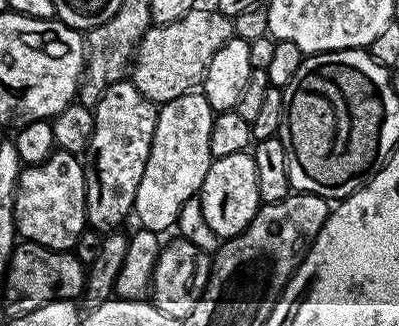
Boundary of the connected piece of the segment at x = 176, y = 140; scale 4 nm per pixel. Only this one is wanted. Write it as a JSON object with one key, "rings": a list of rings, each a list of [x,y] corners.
{"rings":[[[200,91],[184,93],[179,99],[164,102],[158,108],[155,135],[151,139],[151,151],[147,159],[147,167],[143,171],[143,179],[139,179],[139,191],[135,191],[135,203],[132,216],[137,217],[136,224],[142,229],[158,235],[165,235],[177,224],[177,216],[187,203],[187,199],[198,196],[203,179],[207,179],[209,164],[213,161],[211,155],[211,127],[213,126],[214,111],[207,103],[205,94]]]}

